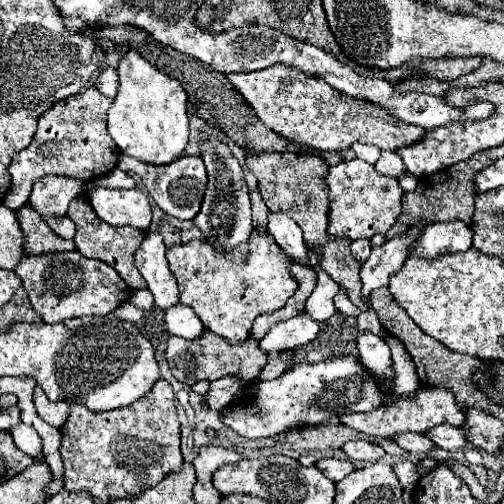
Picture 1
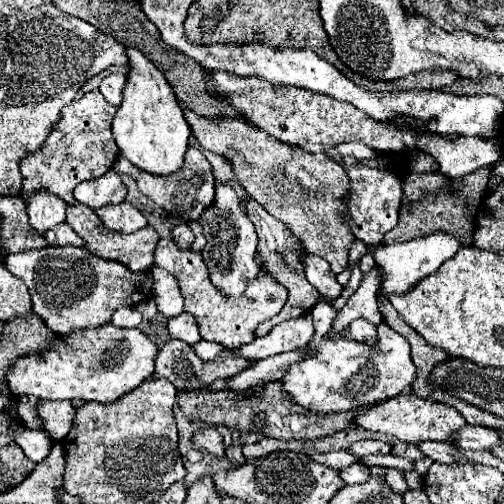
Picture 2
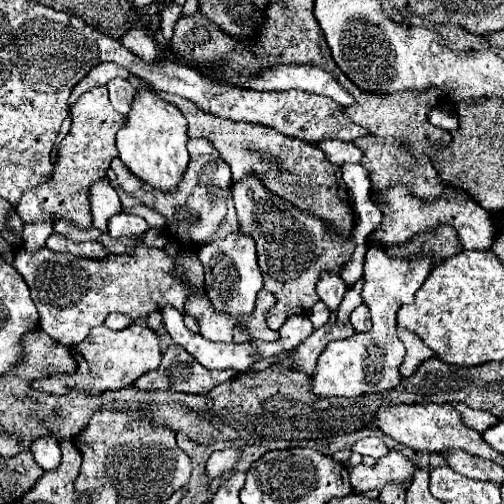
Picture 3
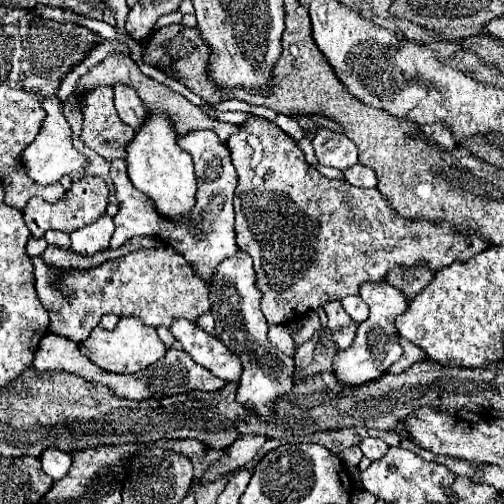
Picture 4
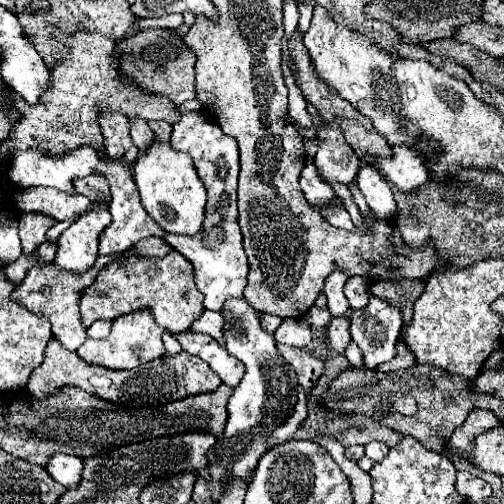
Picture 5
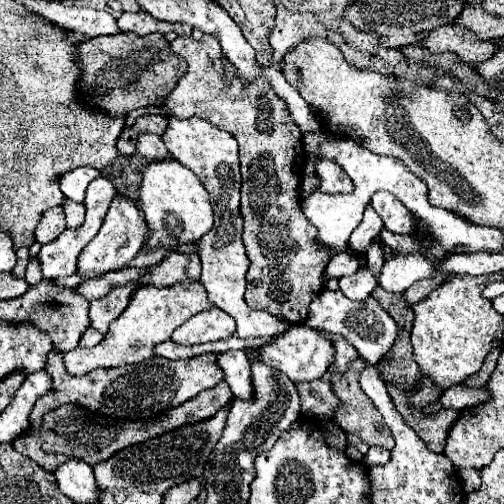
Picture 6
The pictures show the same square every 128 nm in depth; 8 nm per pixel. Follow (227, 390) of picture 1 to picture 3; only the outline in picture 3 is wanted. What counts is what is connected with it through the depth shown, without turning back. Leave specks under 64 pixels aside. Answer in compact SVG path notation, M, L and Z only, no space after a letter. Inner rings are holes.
M326 324L318 330L314 330L300 346L298 350L294 350L288 358L280 358L280 366L286 366L288 370L296 370L296 372L304 372L304 374L312 374L314 366L316 366L316 358L320 356L320 352L324 350L324 346L332 340L344 340L350 338L354 334L354 328L350 324Z

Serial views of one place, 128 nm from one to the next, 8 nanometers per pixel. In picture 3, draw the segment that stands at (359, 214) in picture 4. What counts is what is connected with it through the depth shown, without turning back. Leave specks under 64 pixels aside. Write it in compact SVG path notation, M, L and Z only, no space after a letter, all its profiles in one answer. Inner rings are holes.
M248 174L234 182L232 196L240 218L240 232L250 234L256 240L258 266L264 276L264 288L278 298L276 306L268 312L266 318L268 328L278 330L288 316L310 312L310 308L320 300L316 294L316 282L320 274L324 270L340 274L342 266L354 252L354 242L352 238L338 242L338 238L328 232L328 224L316 216L300 212L280 196L268 192L256 176ZM392 186L382 196L384 196L382 208L380 208L382 210L382 224L374 230L374 240L372 240L372 244L378 248L402 244L402 242L410 240L414 234L426 232L430 228L436 228L438 224L444 224L444 222L448 222L456 228L462 248L466 248L466 250L488 250L492 246L492 238L496 234L496 228L494 228L494 224L490 224L492 222L490 214L484 208L480 208L480 204L470 200L466 194L458 194L458 198L444 194L444 196L436 198L434 202L422 202L406 186Z

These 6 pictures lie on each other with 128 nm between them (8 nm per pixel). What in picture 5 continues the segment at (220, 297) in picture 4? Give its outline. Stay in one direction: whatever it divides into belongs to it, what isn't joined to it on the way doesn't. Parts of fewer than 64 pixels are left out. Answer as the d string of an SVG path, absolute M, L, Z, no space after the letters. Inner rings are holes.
M244 298L228 300L220 314L224 316L224 346L232 356L242 360L246 368L244 378L228 400L228 424L224 436L208 450L208 470L214 480L224 484L226 474L246 478L248 472L256 468L260 456L268 450L266 440L272 430L286 420L288 410L296 404L298 380L292 366L278 354L274 334L260 328L260 312L256 308Z

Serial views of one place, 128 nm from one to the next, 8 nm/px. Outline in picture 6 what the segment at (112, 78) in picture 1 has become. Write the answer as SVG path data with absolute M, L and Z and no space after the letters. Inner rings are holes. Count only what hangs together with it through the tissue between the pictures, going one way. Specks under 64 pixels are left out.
M148 132L138 136L136 150L138 150L144 158L148 158L150 162L164 160L164 156L166 156L166 158L170 158L170 152L166 150L166 146L164 146L162 138L160 138L160 136L156 136L156 134L148 134Z

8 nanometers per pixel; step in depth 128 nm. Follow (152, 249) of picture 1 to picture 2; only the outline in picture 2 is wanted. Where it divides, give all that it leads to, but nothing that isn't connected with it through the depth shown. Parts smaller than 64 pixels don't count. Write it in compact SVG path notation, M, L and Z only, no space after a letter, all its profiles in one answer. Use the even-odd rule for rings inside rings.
M156 264L150 266L150 274L152 274L152 292L158 312L162 312L168 318L178 316L180 310L184 310L184 298L180 294L176 278L170 272L164 272Z

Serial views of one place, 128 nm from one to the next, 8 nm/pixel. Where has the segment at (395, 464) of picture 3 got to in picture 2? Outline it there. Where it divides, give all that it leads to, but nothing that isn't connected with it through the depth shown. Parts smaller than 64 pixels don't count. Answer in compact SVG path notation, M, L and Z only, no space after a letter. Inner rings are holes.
M352 464L350 468L342 468L338 472L340 472L340 478L346 484L362 484L362 482L366 482L370 478L370 470L364 464Z

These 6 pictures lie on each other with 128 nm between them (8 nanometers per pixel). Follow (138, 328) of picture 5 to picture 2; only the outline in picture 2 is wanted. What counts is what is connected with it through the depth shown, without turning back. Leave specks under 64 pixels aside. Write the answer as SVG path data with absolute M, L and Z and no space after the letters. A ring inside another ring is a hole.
M108 322L100 328L84 328L68 336L58 336L42 352L18 358L8 368L6 380L14 394L34 394L42 400L78 398L112 404L152 376L156 354L156 344L144 332L116 328Z

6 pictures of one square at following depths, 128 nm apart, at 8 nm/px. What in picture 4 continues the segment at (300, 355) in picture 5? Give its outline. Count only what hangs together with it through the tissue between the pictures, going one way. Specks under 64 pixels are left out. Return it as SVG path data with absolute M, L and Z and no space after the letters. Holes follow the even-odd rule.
M270 326L270 330L268 330L268 342L272 346L276 346L278 350L282 350L286 356L294 354L294 340L292 340L290 332L284 326Z

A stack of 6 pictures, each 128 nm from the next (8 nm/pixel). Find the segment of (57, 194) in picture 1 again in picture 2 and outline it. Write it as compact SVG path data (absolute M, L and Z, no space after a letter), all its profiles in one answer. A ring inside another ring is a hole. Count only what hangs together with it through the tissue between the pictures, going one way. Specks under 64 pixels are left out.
M32 192L32 196L28 196L28 204L26 204L30 224L34 226L34 230L44 234L52 226L64 222L66 206L68 204L62 198L58 198L56 194Z

